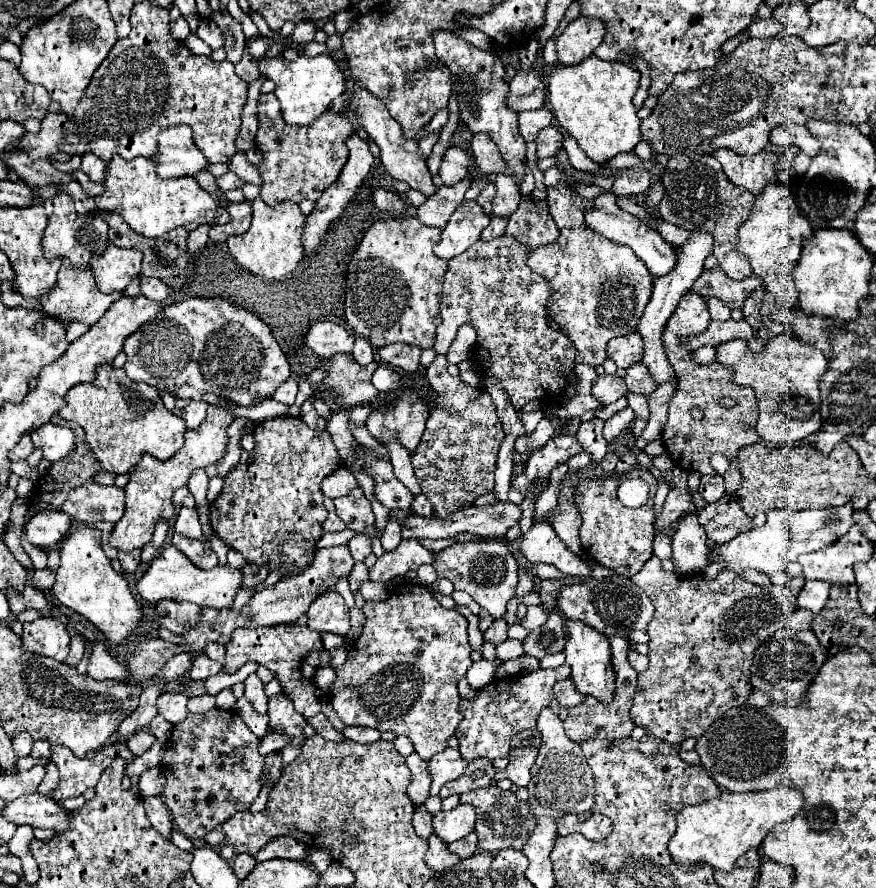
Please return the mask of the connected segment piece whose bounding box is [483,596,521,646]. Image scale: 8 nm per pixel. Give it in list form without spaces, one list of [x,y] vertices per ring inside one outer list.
[[[513,596],[511,600],[509,600],[509,606],[511,606],[511,610],[507,612],[507,616],[503,616],[503,620],[493,620],[493,624],[483,632],[483,640],[485,642],[489,642],[489,644],[493,644],[493,646],[499,646],[501,642],[505,642],[507,640],[507,630],[509,630],[509,626],[515,622],[515,618],[517,618],[517,606],[519,606],[519,598],[517,596]]]

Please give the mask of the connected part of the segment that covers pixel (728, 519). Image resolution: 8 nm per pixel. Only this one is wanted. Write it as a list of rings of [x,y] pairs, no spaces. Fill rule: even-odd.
[[[727,494],[717,502],[707,504],[701,512],[697,512],[697,516],[713,544],[727,544],[735,536],[747,532],[753,524],[753,520],[741,508],[739,500]]]

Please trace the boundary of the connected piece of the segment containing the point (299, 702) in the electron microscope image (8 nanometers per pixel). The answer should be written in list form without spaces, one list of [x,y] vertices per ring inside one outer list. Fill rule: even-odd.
[[[277,624],[277,626],[265,626],[265,628],[239,628],[233,632],[231,640],[227,642],[227,656],[223,670],[233,674],[237,672],[245,662],[255,660],[257,664],[269,668],[275,674],[275,680],[279,680],[283,694],[293,700],[295,710],[305,716],[305,720],[313,718],[321,712],[321,700],[317,694],[315,684],[315,672],[319,668],[319,654],[325,650],[321,632],[311,630],[309,626],[299,624]]]

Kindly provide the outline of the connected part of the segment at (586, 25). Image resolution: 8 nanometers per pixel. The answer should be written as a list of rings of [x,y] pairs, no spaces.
[[[575,18],[567,28],[557,36],[557,58],[561,64],[579,64],[603,40],[603,22],[595,18]]]

